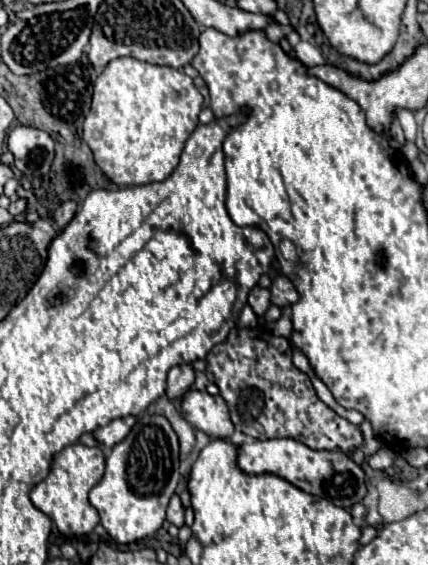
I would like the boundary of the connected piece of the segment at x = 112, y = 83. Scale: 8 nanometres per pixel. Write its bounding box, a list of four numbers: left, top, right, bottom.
[83,58,203,186]

